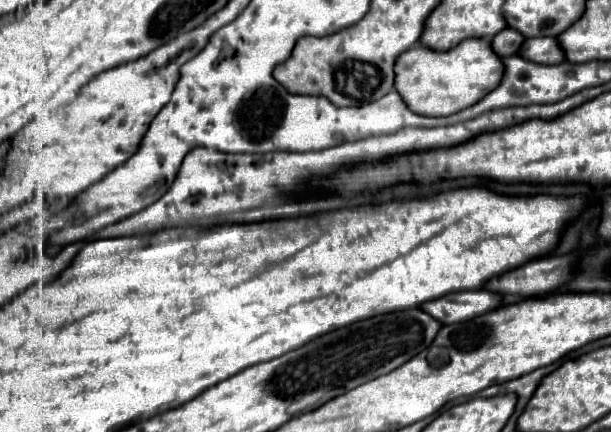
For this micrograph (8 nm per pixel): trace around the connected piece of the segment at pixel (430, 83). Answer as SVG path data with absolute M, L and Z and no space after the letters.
M468 38L448 52L436 52L428 46L412 46L398 56L396 66L396 90L410 104L412 112L422 116L450 116L470 104L480 102L502 82L504 62L494 56L488 38Z

